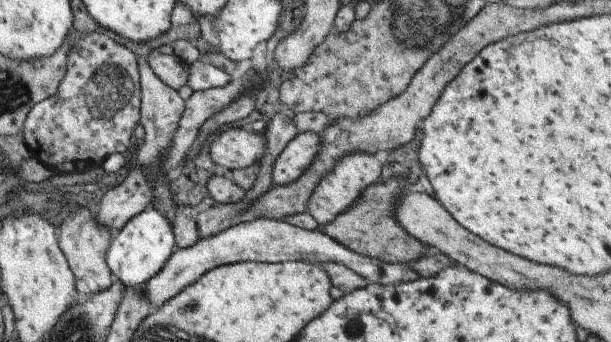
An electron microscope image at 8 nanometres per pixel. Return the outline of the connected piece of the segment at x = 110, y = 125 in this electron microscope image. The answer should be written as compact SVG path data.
M105 31L84 34L68 53L67 72L56 93L32 107L24 122L20 134L31 157L59 174L72 174L101 166L112 153L126 153L134 127L140 121L140 90L136 55Z

